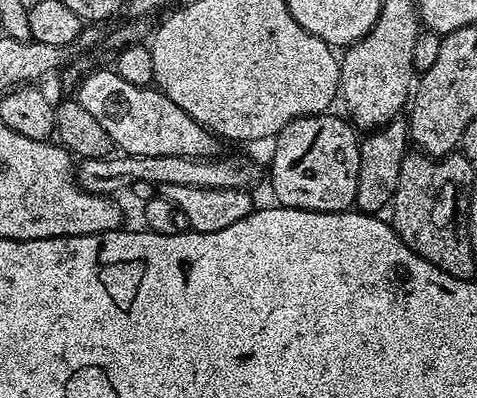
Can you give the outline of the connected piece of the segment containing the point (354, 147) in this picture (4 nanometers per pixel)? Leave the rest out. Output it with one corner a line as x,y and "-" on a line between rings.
332,115
299,116
274,137
272,192
277,205
311,212
347,212
355,205
360,169
358,132
343,115

